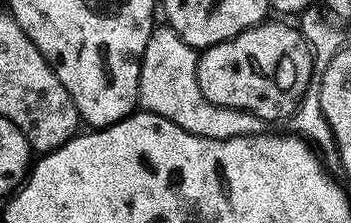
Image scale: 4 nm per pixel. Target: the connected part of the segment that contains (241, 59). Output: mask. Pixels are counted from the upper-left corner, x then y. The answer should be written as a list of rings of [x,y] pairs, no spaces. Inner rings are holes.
[[[264,19],[258,25],[252,25],[250,29],[241,31],[236,37],[210,45],[198,54],[197,83],[205,99],[209,99],[209,103],[219,105],[223,109],[242,109],[243,112],[252,113],[255,118],[264,123],[279,121],[282,117],[294,118],[296,109],[311,89],[309,88],[311,76],[314,73],[316,76],[317,57],[302,28],[294,29],[283,21],[271,20]]]

